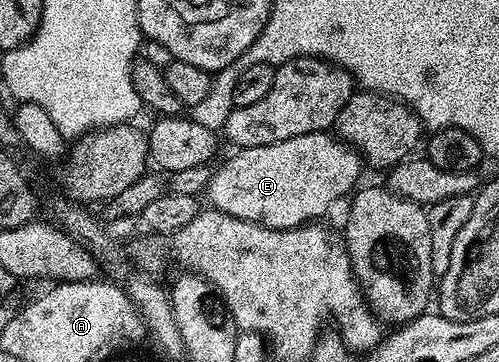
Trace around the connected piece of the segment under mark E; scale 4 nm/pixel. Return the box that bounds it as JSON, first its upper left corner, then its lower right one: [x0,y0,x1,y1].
[205,131,364,231]

